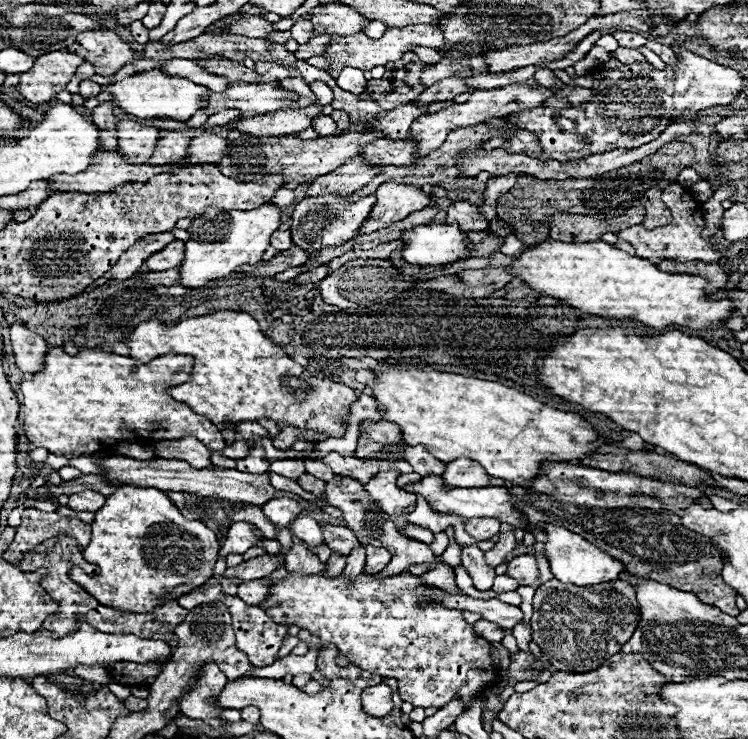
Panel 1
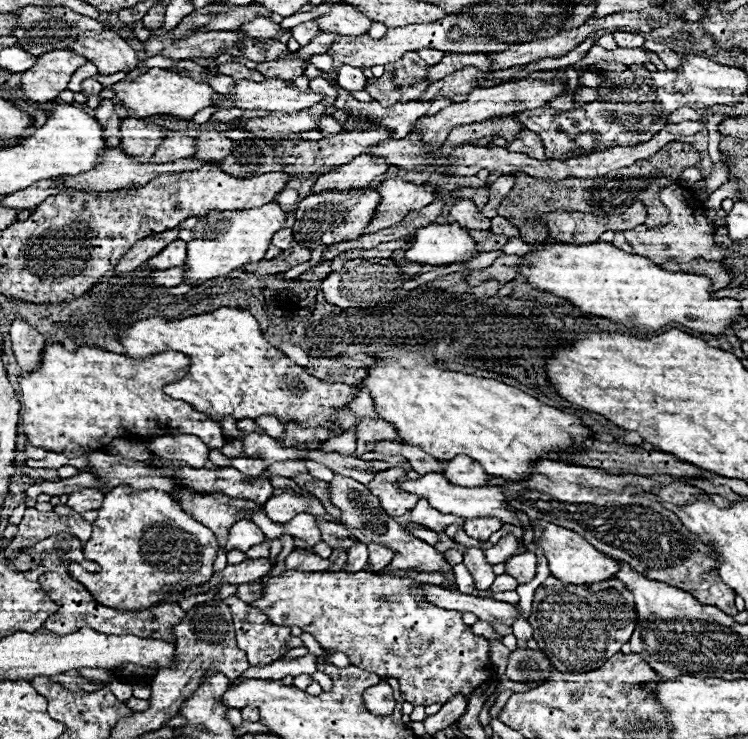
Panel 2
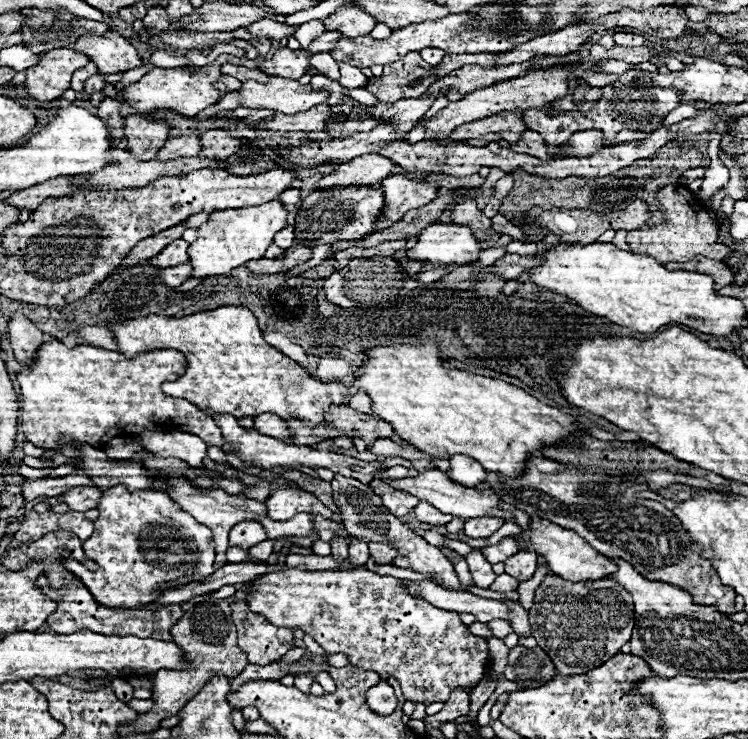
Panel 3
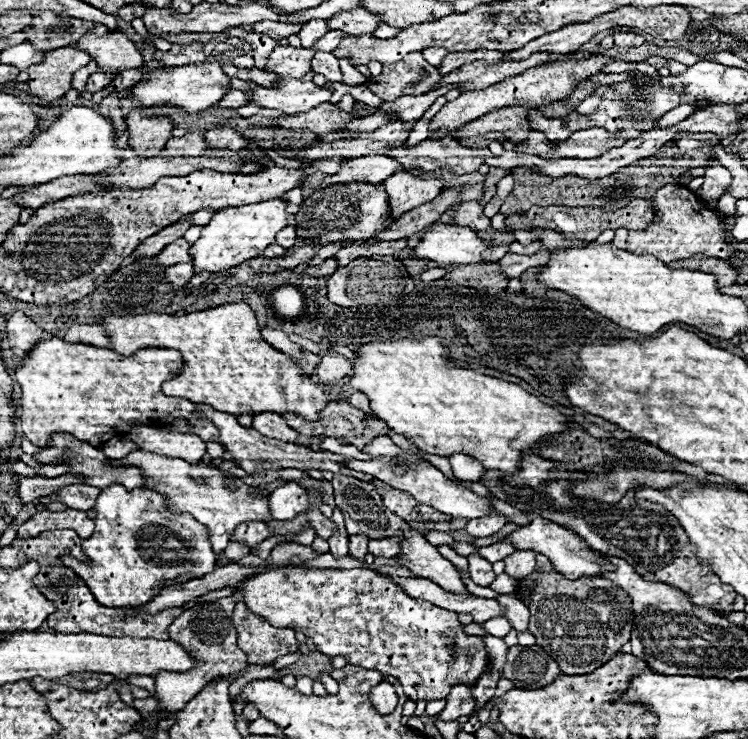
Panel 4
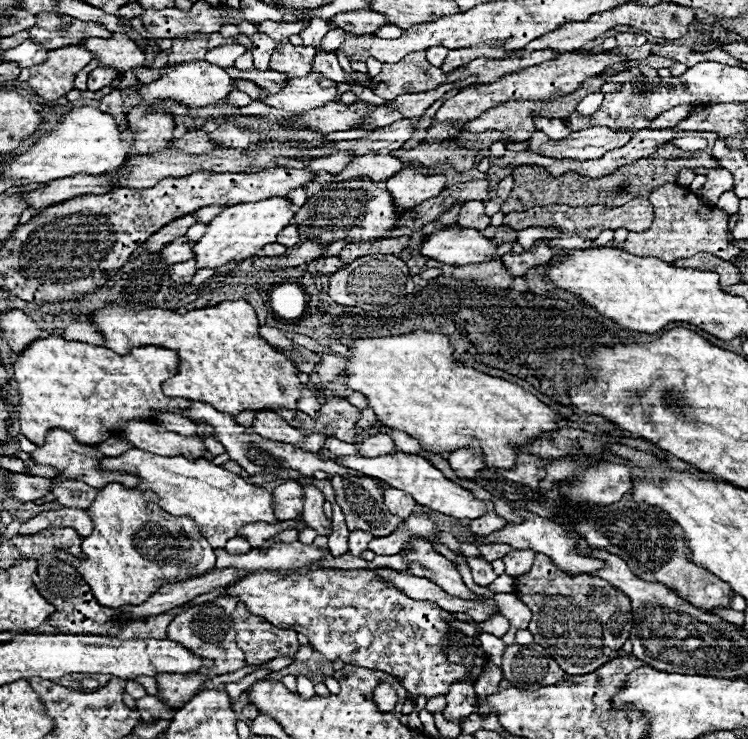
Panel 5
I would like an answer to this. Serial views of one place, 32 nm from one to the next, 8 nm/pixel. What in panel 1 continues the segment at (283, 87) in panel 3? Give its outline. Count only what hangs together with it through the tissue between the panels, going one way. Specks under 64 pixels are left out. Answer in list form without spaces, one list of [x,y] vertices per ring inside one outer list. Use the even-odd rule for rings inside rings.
[[[230,84],[226,92],[212,92],[208,96],[208,104],[202,110],[208,110],[208,114],[218,114],[222,110],[240,110],[240,112],[254,112],[254,114],[266,114],[274,110],[286,110],[296,106],[308,106],[316,100],[316,96],[300,96],[300,100],[288,100],[294,92],[282,90],[272,84]]]

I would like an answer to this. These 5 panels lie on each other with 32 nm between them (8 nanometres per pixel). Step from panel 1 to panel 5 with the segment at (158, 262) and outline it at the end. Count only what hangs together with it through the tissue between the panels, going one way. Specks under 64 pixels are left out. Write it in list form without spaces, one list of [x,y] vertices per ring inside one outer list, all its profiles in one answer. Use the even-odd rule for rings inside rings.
[[[182,236],[170,244],[166,244],[166,248],[160,252],[160,260],[166,264],[178,264],[178,262],[188,262],[192,260],[192,244]]]

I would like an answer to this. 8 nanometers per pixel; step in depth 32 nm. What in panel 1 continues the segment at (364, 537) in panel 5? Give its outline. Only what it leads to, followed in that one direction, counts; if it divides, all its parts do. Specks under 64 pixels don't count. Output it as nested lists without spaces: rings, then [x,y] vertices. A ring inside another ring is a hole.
[[[362,546],[362,548],[354,550],[348,556],[348,562],[346,562],[346,568],[344,568],[344,576],[348,576],[348,580],[354,580],[354,576],[362,572],[364,560],[366,560],[366,552],[364,552],[364,546]]]

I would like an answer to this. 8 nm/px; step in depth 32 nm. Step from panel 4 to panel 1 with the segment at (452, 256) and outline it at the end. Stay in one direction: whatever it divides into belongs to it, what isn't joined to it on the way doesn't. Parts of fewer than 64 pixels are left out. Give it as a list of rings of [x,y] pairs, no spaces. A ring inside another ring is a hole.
[[[426,224],[426,226],[418,226],[412,228],[408,232],[404,232],[400,236],[400,240],[404,242],[402,248],[402,258],[410,264],[418,264],[418,266],[444,266],[450,262],[456,262],[460,258],[468,256],[470,246],[464,242],[466,234],[458,230],[458,224]]]

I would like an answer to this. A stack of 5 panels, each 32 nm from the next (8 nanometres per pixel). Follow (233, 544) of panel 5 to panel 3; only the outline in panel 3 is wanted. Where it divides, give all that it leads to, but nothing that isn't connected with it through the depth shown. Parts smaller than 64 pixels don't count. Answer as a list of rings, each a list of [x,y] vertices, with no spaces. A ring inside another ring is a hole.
[[[238,546],[229,547],[226,551],[228,563],[243,562],[248,557],[248,551]]]

